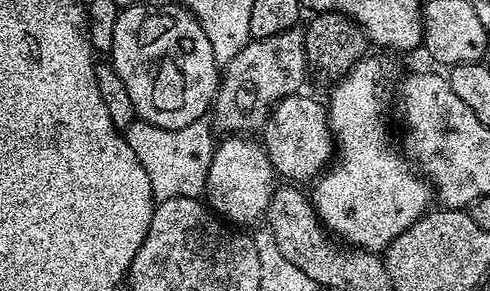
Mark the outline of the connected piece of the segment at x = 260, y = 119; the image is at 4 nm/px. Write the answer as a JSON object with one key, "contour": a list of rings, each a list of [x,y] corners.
{"contour":[[[293,28],[278,32],[274,36],[252,38],[242,48],[242,52],[238,52],[238,56],[234,56],[234,60],[230,60],[227,66],[223,67],[220,87],[216,90],[216,100],[212,103],[210,111],[210,118],[215,129],[224,130],[220,132],[228,136],[240,136],[245,132],[259,131],[267,120],[268,114],[276,107],[276,103],[286,96],[297,93],[303,87],[300,85],[303,84],[304,77],[309,77],[309,74],[308,57],[304,51],[303,29]]]}

